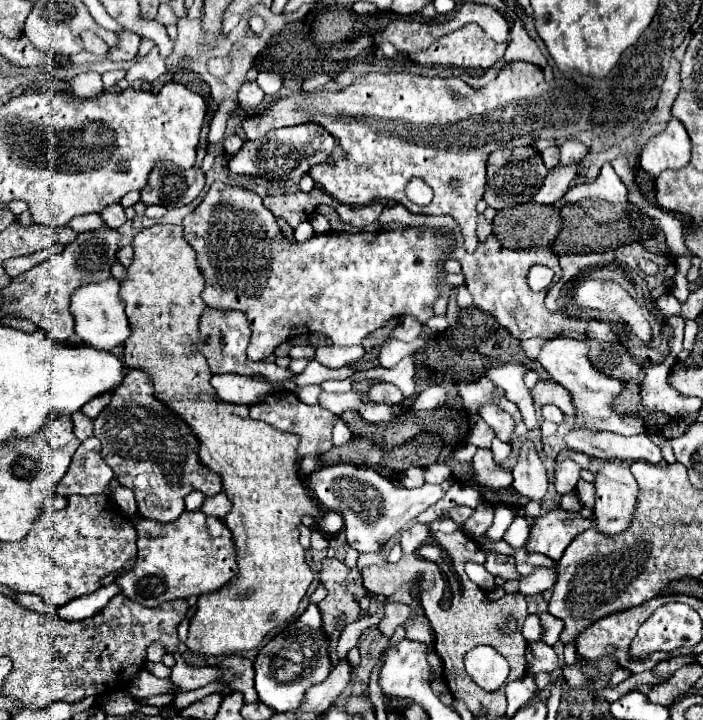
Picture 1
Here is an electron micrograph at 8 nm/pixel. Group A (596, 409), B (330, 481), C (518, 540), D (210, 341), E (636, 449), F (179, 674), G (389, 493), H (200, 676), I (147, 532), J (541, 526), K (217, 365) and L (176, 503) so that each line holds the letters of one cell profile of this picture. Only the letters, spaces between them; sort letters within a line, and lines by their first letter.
A
B G
C
D K
E
F H
I
J
L

